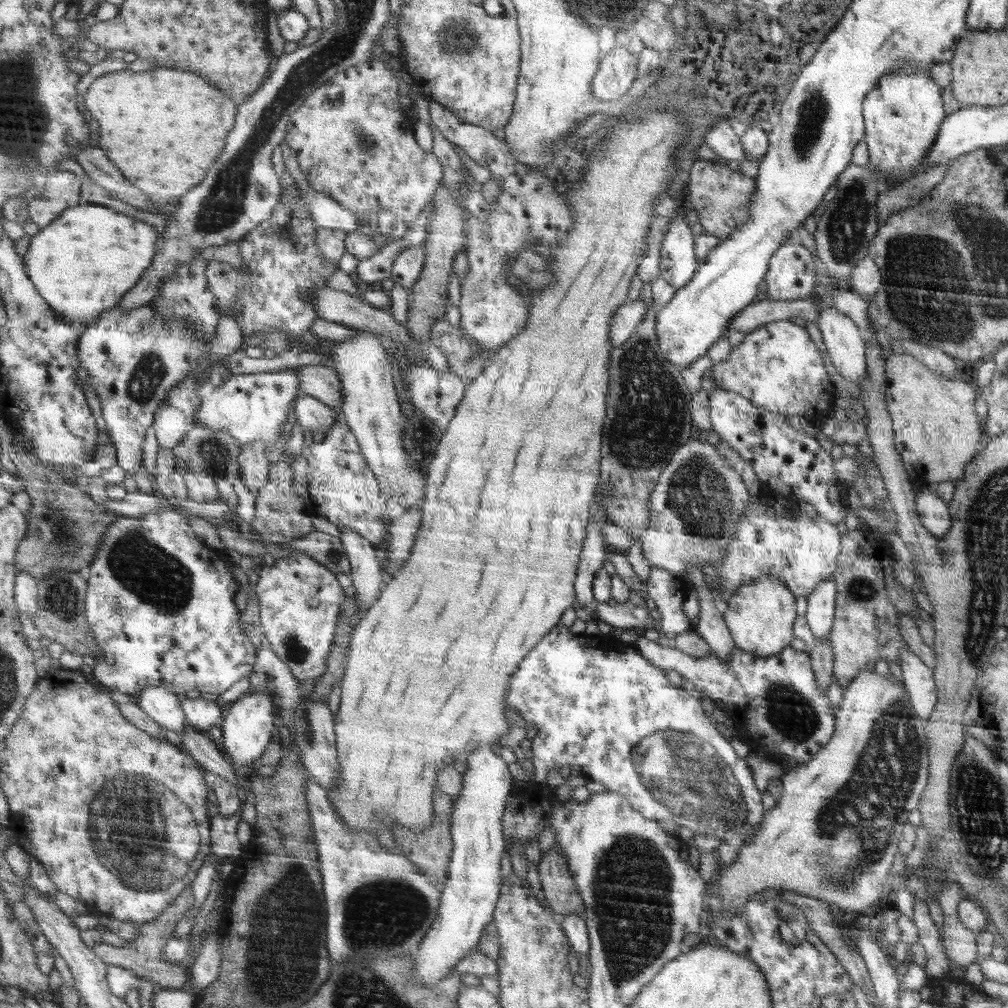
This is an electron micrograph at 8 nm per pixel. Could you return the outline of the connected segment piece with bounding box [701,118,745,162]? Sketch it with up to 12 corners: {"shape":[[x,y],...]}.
{"shape":[[727,120],[703,134],[701,146],[721,160],[745,162],[739,136]]}

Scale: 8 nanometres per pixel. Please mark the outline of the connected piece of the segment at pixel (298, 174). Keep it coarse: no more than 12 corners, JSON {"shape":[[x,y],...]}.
{"shape":[[283,144],[287,170],[305,192],[313,220],[321,228],[357,232],[359,214],[331,196],[317,194],[289,144]]}

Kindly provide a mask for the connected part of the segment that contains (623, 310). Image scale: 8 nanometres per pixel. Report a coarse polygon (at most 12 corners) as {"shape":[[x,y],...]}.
{"shape":[[639,300],[619,306],[609,324],[611,348],[631,338],[647,306]]}

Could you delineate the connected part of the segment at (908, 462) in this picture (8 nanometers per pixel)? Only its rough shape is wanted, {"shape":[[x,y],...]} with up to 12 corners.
{"shape":[[891,354],[883,400],[913,486],[963,482],[973,388]]}

